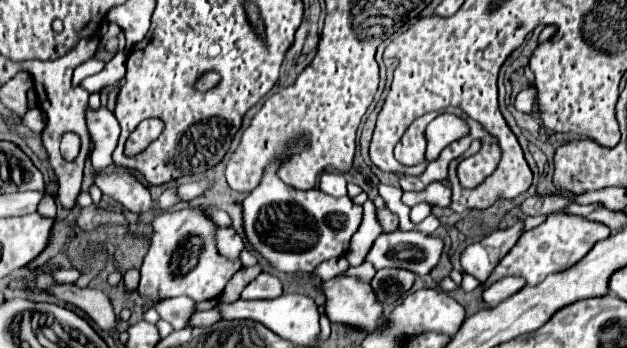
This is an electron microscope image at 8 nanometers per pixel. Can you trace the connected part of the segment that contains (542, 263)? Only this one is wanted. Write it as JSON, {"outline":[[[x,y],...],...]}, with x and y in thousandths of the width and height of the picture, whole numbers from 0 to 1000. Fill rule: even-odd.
{"outline":[[[879,609],[872,615],[869,638],[837,661],[831,672],[831,684],[821,695],[821,707],[809,724],[809,736],[789,764],[789,776],[783,782],[783,793],[767,816],[767,828],[780,828],[783,816],[789,816],[793,805],[805,799],[805,793],[831,793],[841,805],[841,816],[853,822],[863,805],[869,805],[876,787],[882,782],[898,782],[904,770],[911,770],[914,759],[920,759],[930,736],[936,736],[936,724],[962,684],[968,684],[974,672],[974,655],[959,644],[959,638],[946,638],[936,632],[930,621],[917,621],[917,615],[904,615],[904,609]]]}

